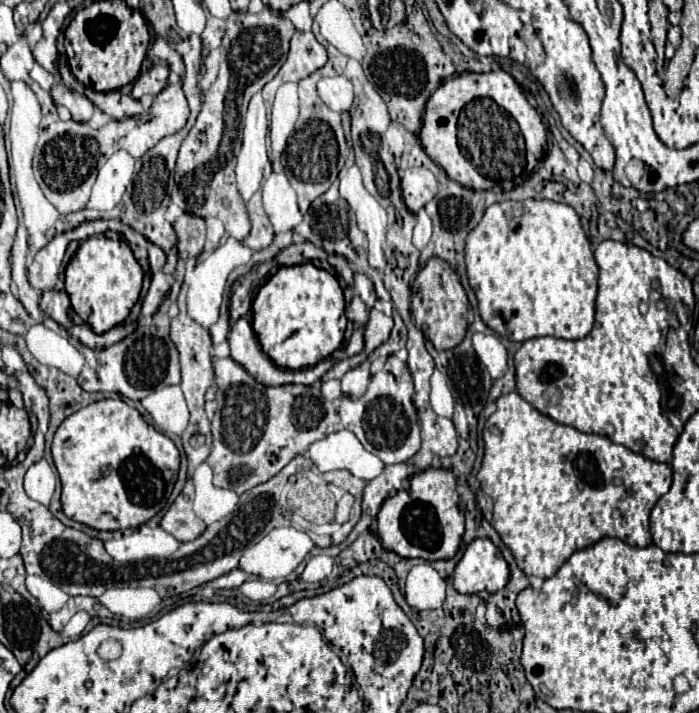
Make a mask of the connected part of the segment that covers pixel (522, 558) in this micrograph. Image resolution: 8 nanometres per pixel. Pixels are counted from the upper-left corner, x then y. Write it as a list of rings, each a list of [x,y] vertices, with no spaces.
[[[517,392],[497,400],[497,410],[483,428],[485,456],[477,474],[479,506],[487,522],[499,532],[505,546],[525,576],[551,578],[563,562],[577,550],[597,544],[601,538],[619,538],[629,546],[651,546],[649,516],[657,500],[669,490],[673,468],[653,462],[643,454],[611,442],[599,434],[583,434],[571,426],[557,424],[549,416],[535,410]]]

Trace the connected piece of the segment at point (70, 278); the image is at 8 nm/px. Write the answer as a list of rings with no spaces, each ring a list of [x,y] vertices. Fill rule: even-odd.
[[[99,236],[85,240],[65,268],[65,292],[71,298],[71,306],[97,334],[109,332],[129,318],[131,308],[139,298],[141,282],[143,270],[139,262],[125,240],[117,238]]]

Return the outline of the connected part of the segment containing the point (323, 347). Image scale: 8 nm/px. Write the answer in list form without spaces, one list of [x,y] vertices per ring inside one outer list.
[[[313,264],[281,266],[257,292],[253,302],[253,330],[261,348],[281,368],[311,368],[327,360],[345,338],[347,316],[343,290],[333,274]]]

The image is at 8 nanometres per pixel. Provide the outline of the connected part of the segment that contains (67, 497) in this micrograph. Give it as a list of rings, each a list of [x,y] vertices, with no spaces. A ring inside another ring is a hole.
[[[121,398],[97,400],[65,418],[55,432],[51,450],[55,468],[63,484],[61,504],[65,516],[95,530],[139,528],[149,522],[165,508],[181,464],[177,446],[163,432],[147,426],[143,416],[135,408],[127,406]]]

